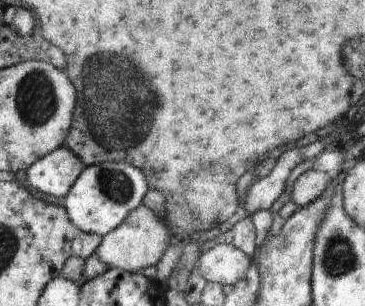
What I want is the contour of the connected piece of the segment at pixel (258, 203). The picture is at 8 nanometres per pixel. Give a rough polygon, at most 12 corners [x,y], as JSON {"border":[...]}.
{"border":[[320,139],[279,155],[271,172],[253,183],[243,206],[251,216],[271,208],[294,168],[325,148]]}

